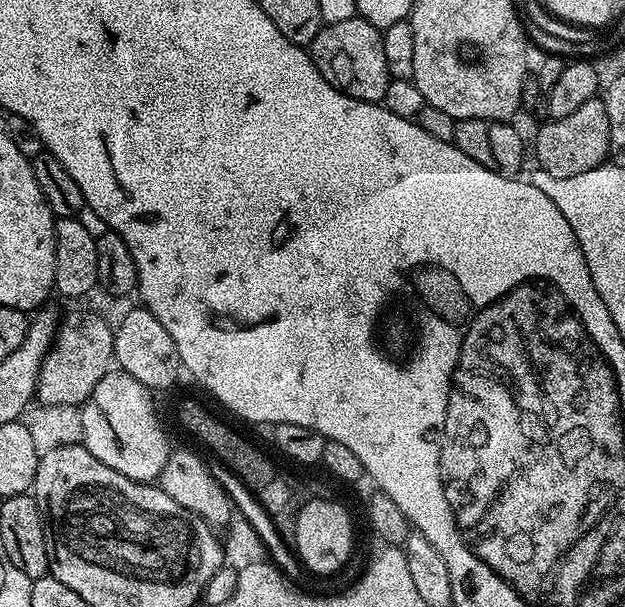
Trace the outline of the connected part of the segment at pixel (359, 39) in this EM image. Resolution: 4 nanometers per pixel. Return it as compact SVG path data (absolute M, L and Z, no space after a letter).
M359 17L350 21L325 23L310 44L310 54L314 65L320 70L322 77L326 81L330 81L330 85L334 85L343 95L348 95L352 99L359 99L362 103L376 105L383 100L390 82L390 76L386 69L386 53L382 53L383 40L381 28L370 25L370 21Z

